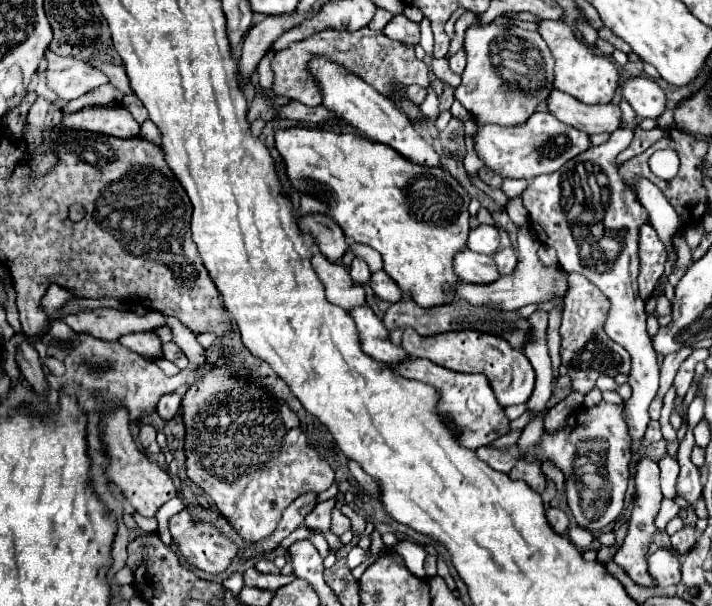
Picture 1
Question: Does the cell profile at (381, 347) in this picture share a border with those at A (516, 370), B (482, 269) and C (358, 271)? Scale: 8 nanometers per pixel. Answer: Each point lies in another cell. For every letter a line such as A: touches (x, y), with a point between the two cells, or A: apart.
A: touches (405, 351)
B: apart
C: apart

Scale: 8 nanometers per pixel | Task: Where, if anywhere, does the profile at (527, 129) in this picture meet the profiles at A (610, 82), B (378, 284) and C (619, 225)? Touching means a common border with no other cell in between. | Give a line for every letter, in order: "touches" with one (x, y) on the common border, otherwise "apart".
A: apart
B: apart
C: touches (563, 164)

